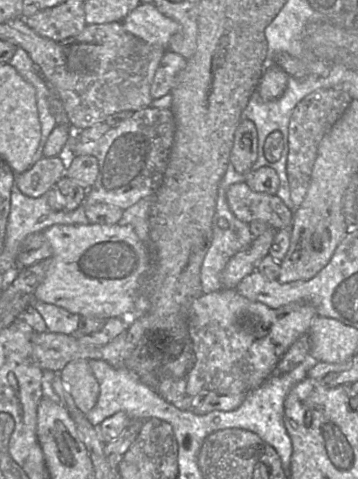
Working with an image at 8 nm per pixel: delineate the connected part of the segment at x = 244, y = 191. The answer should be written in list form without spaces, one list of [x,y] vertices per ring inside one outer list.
[[[245,181],[231,185],[226,198],[232,213],[244,223],[258,220],[276,230],[292,229],[294,213],[275,194],[257,193]]]

